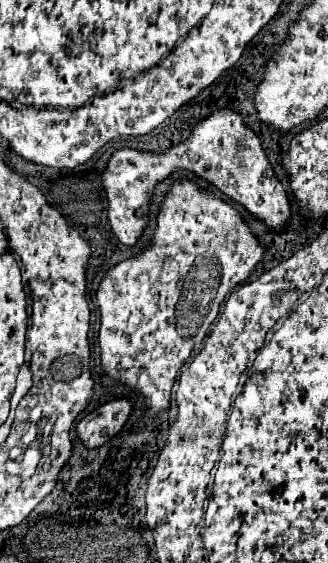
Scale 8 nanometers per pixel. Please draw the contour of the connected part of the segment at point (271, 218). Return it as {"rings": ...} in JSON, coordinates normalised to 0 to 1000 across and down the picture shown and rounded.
{"rings":[[[655,192],[637,206],[607,213],[576,245],[503,270],[442,270],[405,263],[369,263],[332,281],[308,323],[326,345],[326,387],[345,416],[381,433],[405,437],[448,401],[454,348],[485,320],[503,320],[534,302],[582,302],[631,316],[680,345],[741,362],[765,380],[808,391],[832,409],[863,409],[881,391],[881,355],[869,334],[851,327],[796,263],[790,245],[759,224],[747,224],[729,199],[704,192]]]}

